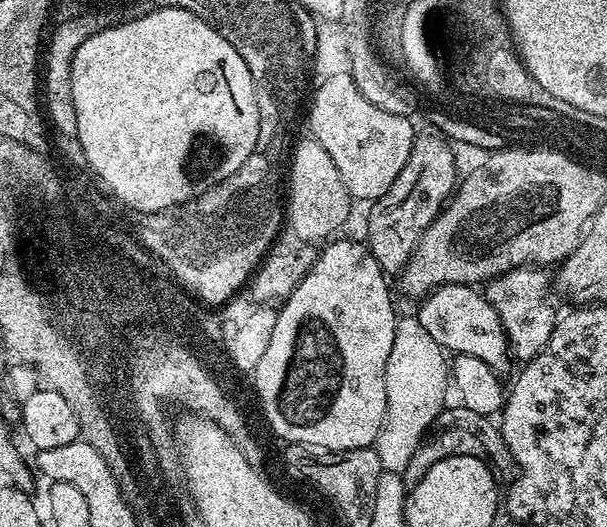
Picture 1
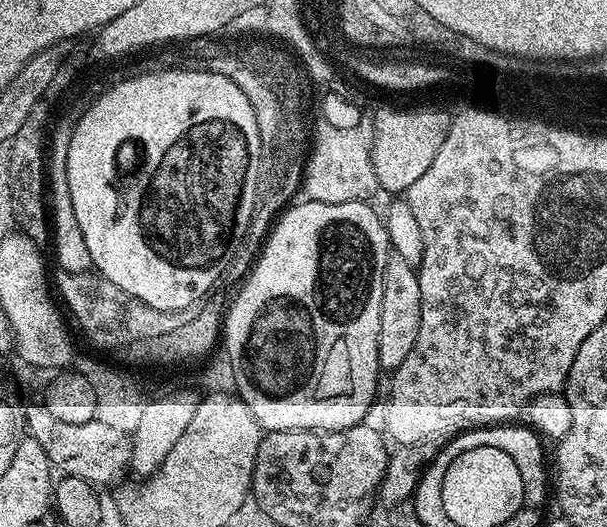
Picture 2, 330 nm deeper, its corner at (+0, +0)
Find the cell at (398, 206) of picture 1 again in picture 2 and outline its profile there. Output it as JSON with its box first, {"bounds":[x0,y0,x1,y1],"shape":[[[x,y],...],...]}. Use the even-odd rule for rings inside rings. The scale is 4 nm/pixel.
{"bounds":[378,251,422,373],"shape":[[[389,251],[386,270],[382,270],[382,318],[378,322],[378,362],[385,373],[395,372],[402,362],[406,362],[414,342],[418,342],[418,322],[422,322],[422,290],[418,290],[417,269],[402,254]]]}

